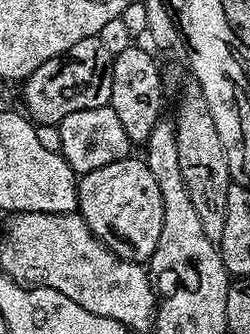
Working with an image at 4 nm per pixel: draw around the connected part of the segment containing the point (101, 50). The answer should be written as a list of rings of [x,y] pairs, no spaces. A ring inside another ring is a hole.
[[[99,37],[78,41],[71,49],[66,49],[58,57],[50,57],[28,79],[23,80],[24,107],[33,124],[57,124],[62,117],[70,117],[70,113],[78,113],[78,109],[98,109],[107,107],[112,102],[112,60],[109,50],[102,45]]]

